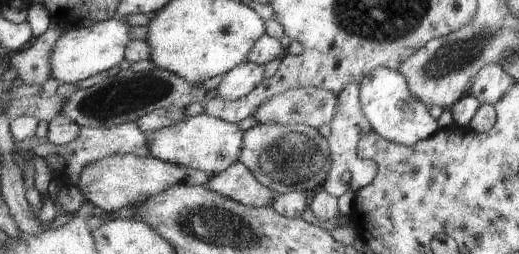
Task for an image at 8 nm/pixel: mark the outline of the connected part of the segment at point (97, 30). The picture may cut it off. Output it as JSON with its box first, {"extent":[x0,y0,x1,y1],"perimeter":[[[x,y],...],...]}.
{"extent":[50,16,131,85],"perimeter":[[[113,16],[107,20],[95,22],[93,26],[87,26],[87,28],[68,30],[55,42],[55,48],[51,54],[50,78],[60,85],[74,84],[119,65],[126,56],[127,42],[130,42],[129,32],[131,28],[124,16]]]}

